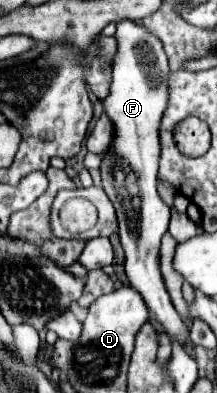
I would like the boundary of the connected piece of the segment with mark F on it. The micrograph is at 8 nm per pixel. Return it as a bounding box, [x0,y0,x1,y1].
[102,20,192,354]

